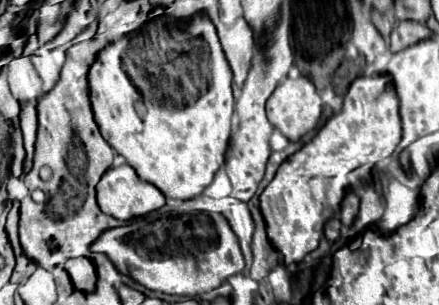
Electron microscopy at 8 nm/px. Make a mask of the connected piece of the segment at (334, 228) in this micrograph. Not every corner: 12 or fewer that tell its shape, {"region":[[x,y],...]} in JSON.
{"region":[[338,217],[326,221],[324,235],[328,241],[340,237]]}

